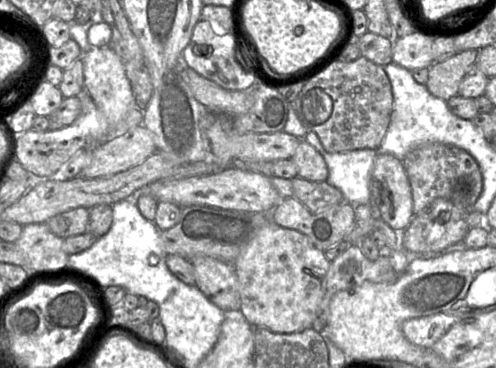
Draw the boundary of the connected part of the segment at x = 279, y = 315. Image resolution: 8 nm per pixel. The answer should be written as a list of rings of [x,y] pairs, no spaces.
[[[271,223],[251,237],[232,263],[241,298],[240,312],[253,327],[290,334],[313,328],[320,331],[319,306],[325,295],[325,276],[330,267],[325,251],[317,249],[303,233]]]

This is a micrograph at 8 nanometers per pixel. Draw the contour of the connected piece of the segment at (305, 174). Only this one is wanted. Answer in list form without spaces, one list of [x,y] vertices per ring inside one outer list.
[[[304,138],[292,157],[299,177],[310,181],[327,181],[328,167],[323,156]]]

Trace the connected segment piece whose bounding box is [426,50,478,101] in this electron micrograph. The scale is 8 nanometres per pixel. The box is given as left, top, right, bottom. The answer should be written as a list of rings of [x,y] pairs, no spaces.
[[[466,50],[443,62],[433,63],[429,67],[427,89],[433,96],[445,101],[459,95],[459,86],[477,59],[478,50]]]

